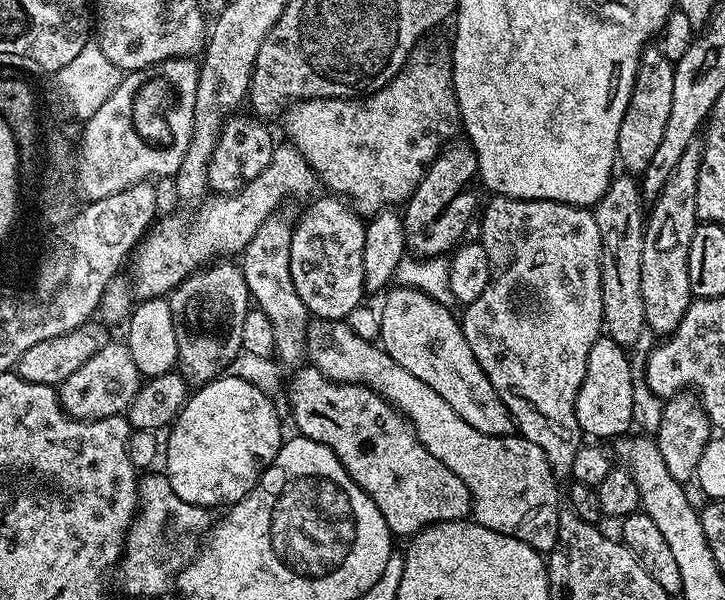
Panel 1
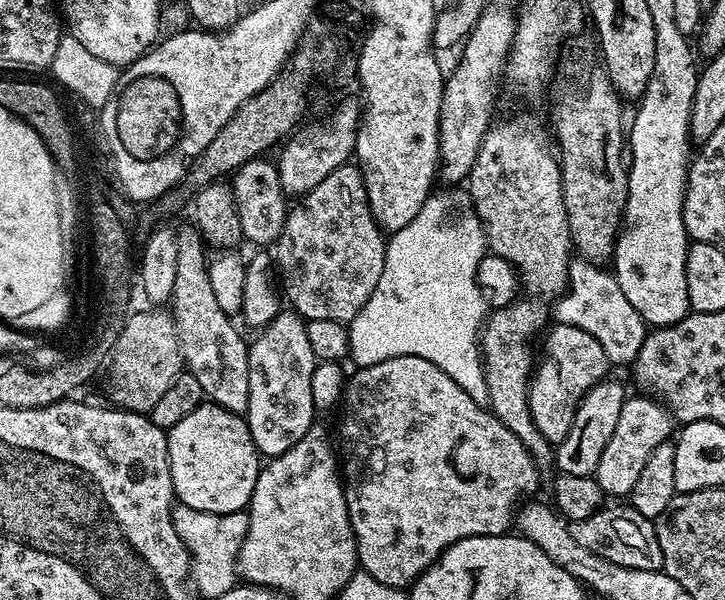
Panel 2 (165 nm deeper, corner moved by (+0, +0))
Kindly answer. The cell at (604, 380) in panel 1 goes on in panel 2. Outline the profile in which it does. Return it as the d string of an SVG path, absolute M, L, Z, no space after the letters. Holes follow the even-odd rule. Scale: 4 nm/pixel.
M553 323L544 338L544 361L541 364L539 361L529 383L528 409L534 426L555 446L566 438L566 430L570 430L570 422L574 422L574 414L585 394L609 375L610 363L597 339L578 326Z

